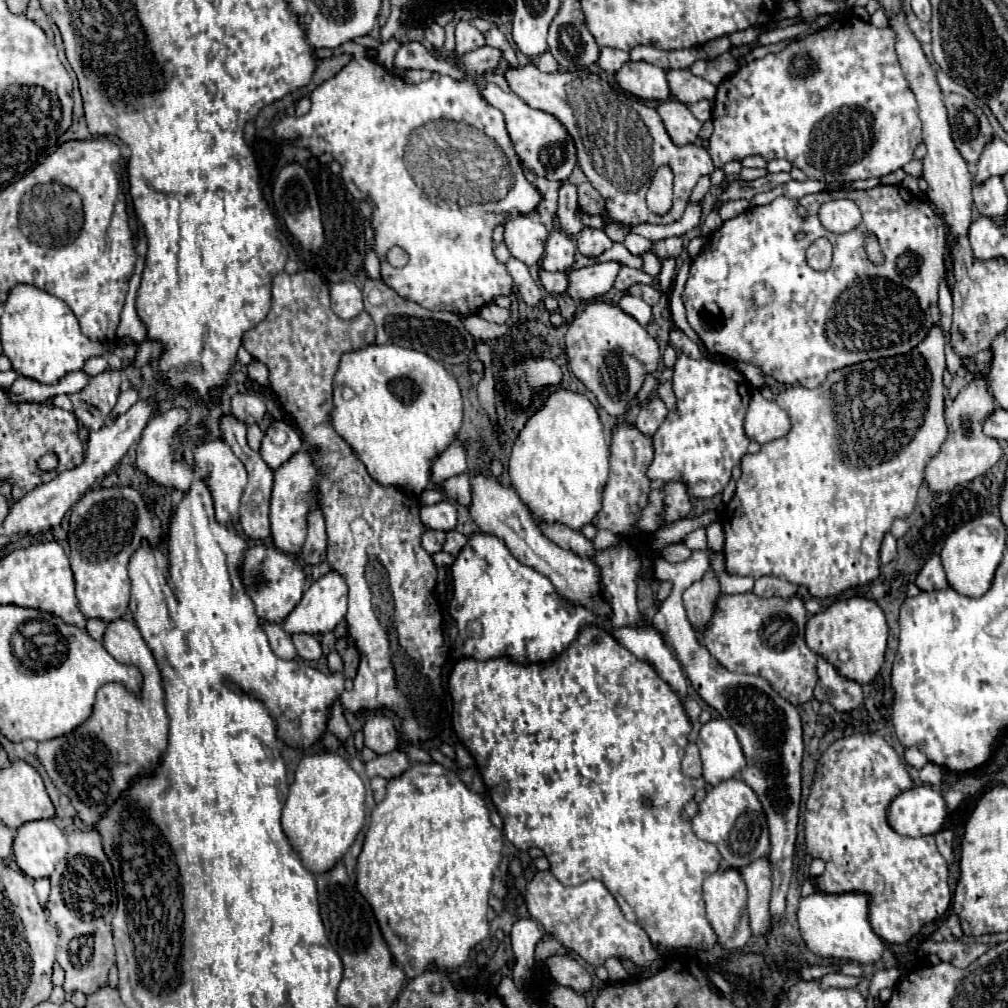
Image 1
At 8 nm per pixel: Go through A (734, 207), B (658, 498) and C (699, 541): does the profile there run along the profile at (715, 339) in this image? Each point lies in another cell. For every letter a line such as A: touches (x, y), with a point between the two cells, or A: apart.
A: touches (736, 215)
B: touches (726, 360)
C: apart

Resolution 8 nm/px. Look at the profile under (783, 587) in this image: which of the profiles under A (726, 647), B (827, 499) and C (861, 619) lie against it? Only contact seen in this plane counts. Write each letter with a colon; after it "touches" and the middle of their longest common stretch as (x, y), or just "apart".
A: touches (772, 596)
B: touches (778, 577)
C: apart

